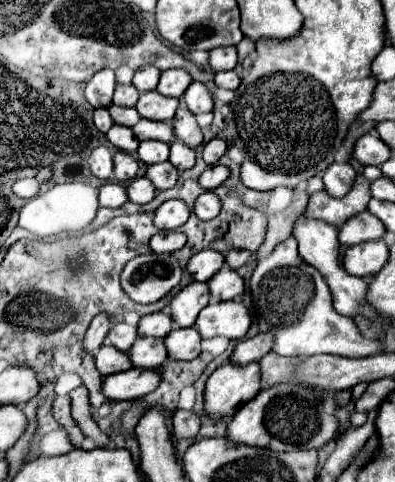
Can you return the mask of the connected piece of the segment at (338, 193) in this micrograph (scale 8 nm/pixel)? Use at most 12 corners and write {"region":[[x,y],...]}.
{"region":[[349,162],[333,164],[323,172],[325,190],[345,196],[355,180]]}

